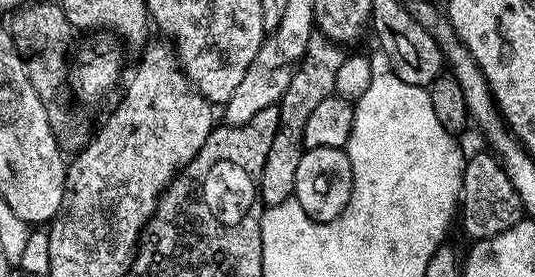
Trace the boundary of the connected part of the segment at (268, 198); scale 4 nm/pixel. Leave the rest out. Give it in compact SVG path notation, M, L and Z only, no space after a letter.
M323 36L310 39L308 48L304 52L292 76L292 84L284 92L282 101L277 108L280 112L280 128L276 128L276 137L272 139L272 148L268 148L268 160L264 160L264 168L258 177L258 198L266 206L284 204L284 200L294 197L296 188L296 168L300 168L300 160L304 153L304 124L308 116L316 109L320 100L334 94L334 73L340 68L344 57L344 50L339 43Z

